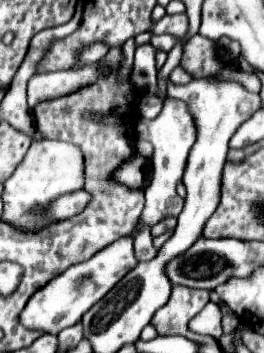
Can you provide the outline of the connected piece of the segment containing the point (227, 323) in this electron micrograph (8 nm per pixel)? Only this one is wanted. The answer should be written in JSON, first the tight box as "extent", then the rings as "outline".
{"extent":[222,304,240,334],"outline":[[[224,304],[222,306],[222,330],[224,330],[224,334],[232,334],[232,330],[236,330],[238,324],[240,324],[238,316],[232,314],[230,308]]]}

